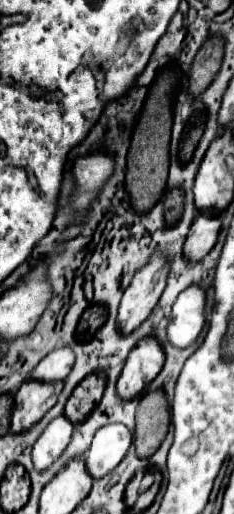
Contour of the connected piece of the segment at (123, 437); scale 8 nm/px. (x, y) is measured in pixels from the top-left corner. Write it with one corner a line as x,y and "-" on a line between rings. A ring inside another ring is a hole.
107,424
97,430
91,448
85,454
85,468
93,480
109,474
127,454
131,432
123,424

